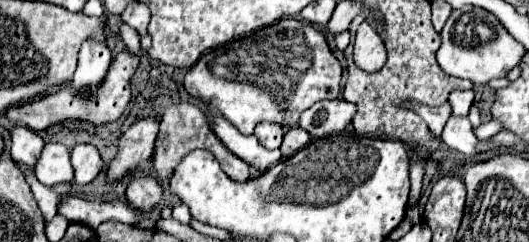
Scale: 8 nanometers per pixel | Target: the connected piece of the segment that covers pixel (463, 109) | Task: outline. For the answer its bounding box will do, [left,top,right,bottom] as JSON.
[448,91,474,115]

